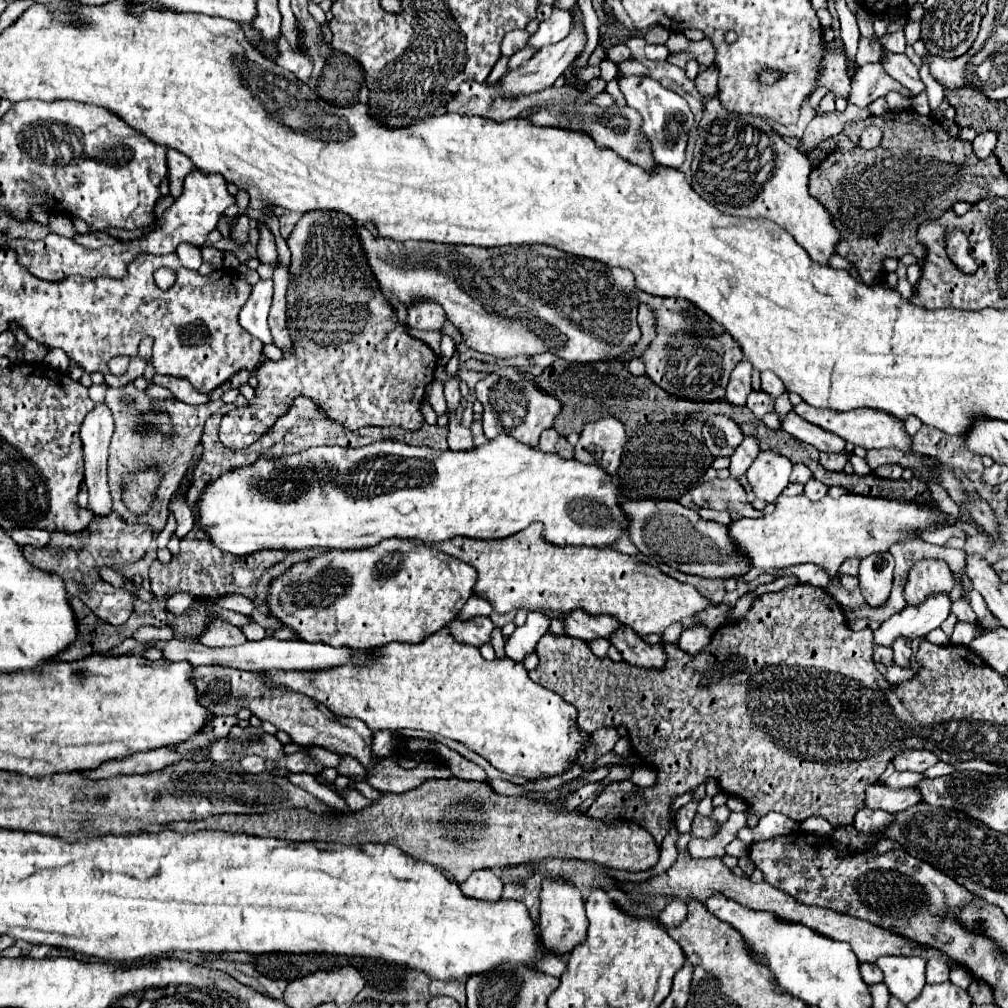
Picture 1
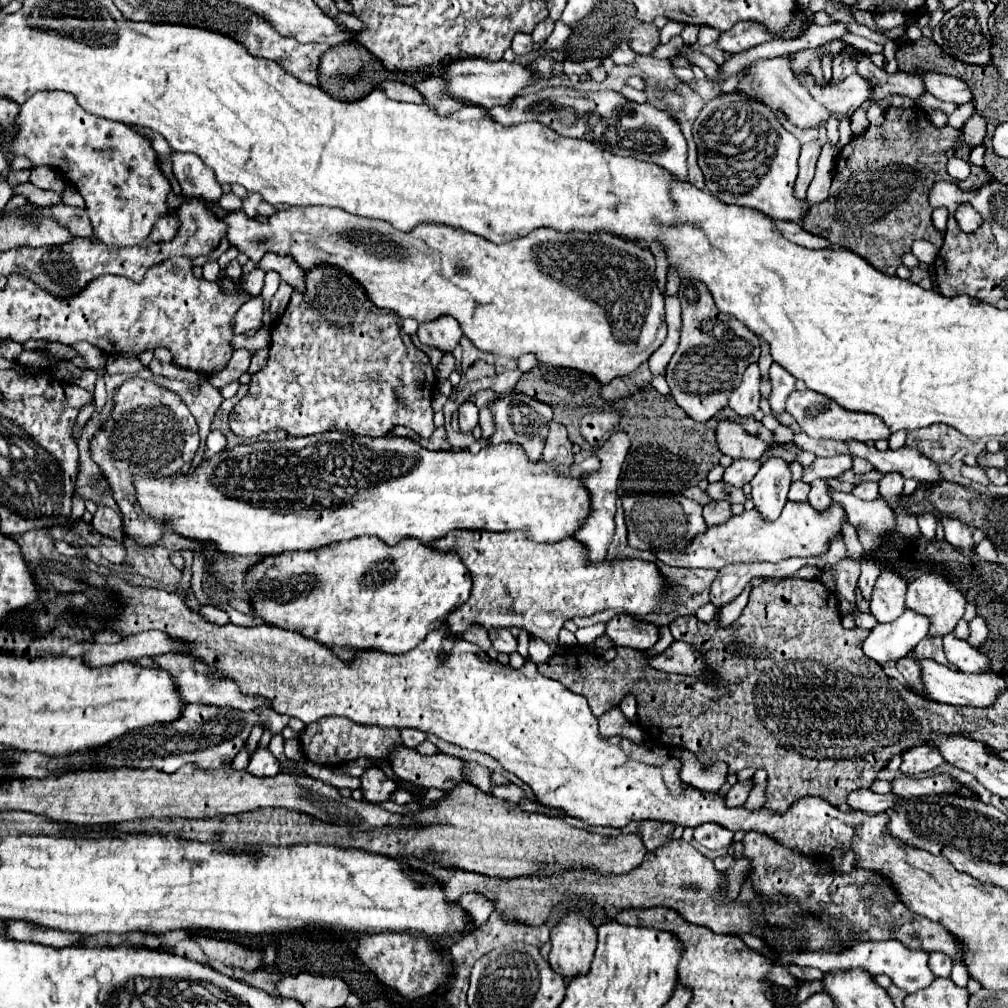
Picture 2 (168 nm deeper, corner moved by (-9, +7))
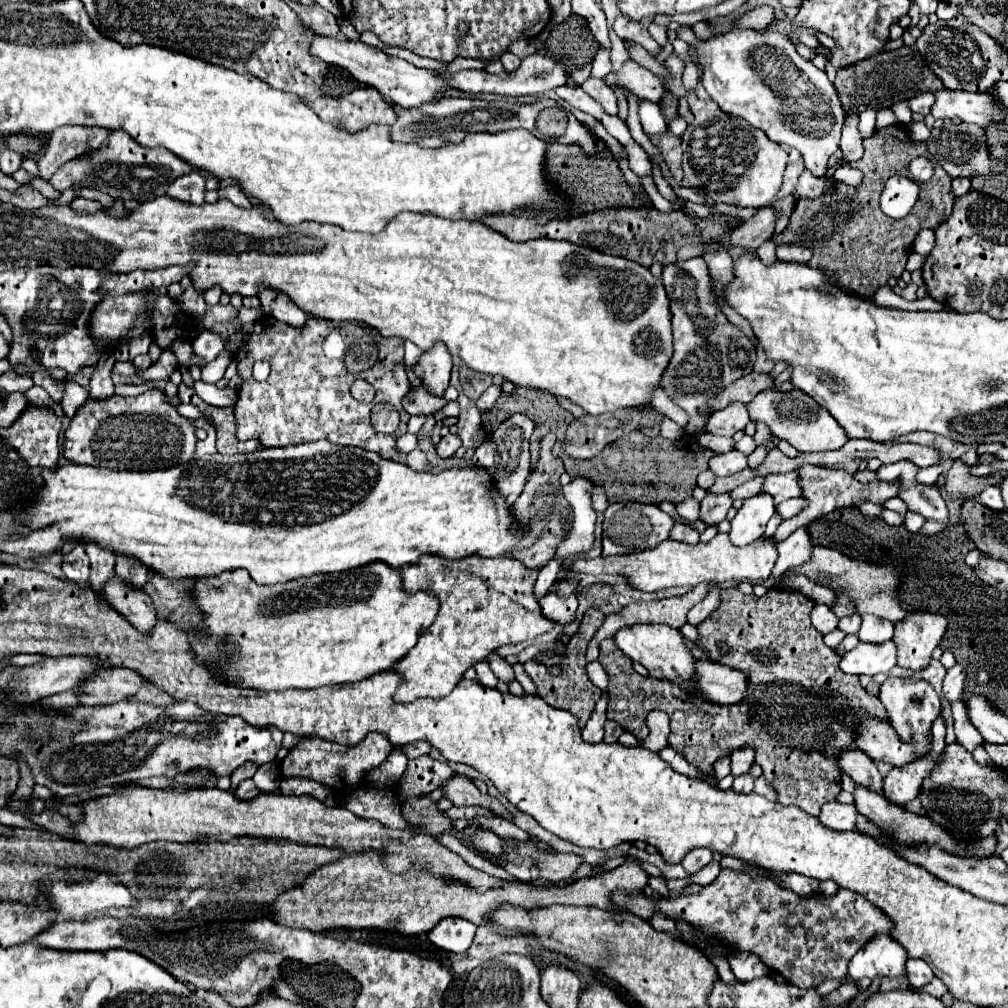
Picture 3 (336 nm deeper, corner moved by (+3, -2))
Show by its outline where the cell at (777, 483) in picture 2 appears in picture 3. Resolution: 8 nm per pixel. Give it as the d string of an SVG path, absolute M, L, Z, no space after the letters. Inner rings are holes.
M757 493L755 497L745 499L743 507L737 511L735 519L731 521L731 529L729 529L731 543L737 547L743 547L763 537L765 525L773 517L773 513L775 513L775 507L773 507L771 495Z

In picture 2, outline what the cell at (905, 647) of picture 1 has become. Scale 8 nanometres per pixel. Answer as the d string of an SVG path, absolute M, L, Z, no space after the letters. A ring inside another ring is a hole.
M921 658L917 662L923 672L923 692L927 692L927 698L937 702L955 704L955 706L991 706L997 694L1005 690L1005 682L1001 674L965 674L941 666L935 660L927 660L927 658Z

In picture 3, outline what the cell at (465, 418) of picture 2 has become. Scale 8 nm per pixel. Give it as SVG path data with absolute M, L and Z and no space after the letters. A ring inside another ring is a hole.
M445 435L443 439L441 439L441 443L435 447L435 451L437 451L437 455L441 457L441 459L447 459L447 457L453 457L455 455L455 451L461 447L461 439L459 439L459 435Z

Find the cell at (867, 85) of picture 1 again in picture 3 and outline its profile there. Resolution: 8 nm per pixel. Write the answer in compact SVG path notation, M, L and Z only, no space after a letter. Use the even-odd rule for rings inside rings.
M685 27L679 37L695 49L701 65L701 83L709 97L727 113L761 129L771 141L797 149L805 169L815 177L827 175L827 159L839 149L843 107L825 71L803 59L789 37L779 31L737 29L701 41Z

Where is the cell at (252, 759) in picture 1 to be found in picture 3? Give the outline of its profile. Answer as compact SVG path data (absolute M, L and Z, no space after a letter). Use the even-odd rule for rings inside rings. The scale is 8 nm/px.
M251 779L241 781L239 787L237 787L237 791L235 791L235 797L239 797L241 801L251 801L251 799L255 799L257 795L259 795L259 789L255 787L255 783L253 783Z

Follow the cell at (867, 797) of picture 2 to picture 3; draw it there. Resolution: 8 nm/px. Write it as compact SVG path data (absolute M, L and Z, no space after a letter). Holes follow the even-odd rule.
M829 801L821 807L821 813L817 817L827 829L835 831L851 831L855 829L857 809L855 805L841 805L837 801Z

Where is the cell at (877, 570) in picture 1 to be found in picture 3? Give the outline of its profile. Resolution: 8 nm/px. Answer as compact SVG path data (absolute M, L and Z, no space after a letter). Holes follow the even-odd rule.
M863 615L859 629L859 641L863 643L883 643L893 637L893 623L877 615Z

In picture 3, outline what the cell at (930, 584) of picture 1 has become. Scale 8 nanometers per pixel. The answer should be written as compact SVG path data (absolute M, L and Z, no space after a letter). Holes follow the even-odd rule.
M909 613L907 621L895 625L897 665L921 671L931 663L931 653L947 631L947 619L937 613Z

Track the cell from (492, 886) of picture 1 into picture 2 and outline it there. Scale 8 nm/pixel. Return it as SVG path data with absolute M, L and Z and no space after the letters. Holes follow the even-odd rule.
M467 892L459 898L461 908L471 916L471 920L475 922L475 926L481 926L487 922L489 914L493 912L495 904L491 904L491 900L487 900L487 896L479 896L475 892Z

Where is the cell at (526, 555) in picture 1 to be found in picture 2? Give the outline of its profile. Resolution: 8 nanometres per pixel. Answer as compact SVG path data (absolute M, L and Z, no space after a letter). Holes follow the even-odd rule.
M451 530L447 536L431 542L431 546L437 550L457 552L473 576L473 590L469 600L463 604L463 608L453 610L451 616L447 618L451 636L461 636L471 624L481 624L487 630L521 626L529 634L551 644L553 654L559 654L561 648L557 646L557 638L565 620L573 616L591 616L607 608L621 608L629 616L643 620L649 614L657 614L663 608L663 604L673 602L673 596L677 594L677 586L671 584L661 574L655 562L637 560L637 558L615 558L615 560L591 562L587 548L575 538L565 538L555 544L539 544L519 530L515 532Z

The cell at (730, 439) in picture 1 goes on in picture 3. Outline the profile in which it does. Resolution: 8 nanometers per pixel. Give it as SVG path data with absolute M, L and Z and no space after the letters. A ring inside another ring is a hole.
M731 449L727 453L715 455L709 459L709 469L717 475L717 477L727 477L733 473L739 473L747 467L747 455L739 453L737 449Z

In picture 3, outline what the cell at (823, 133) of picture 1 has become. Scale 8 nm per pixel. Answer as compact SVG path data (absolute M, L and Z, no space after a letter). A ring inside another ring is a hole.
M769 207L759 209L749 221L745 221L741 227L733 229L729 245L741 247L741 249L757 249L773 235L775 219L777 219L777 215L773 213L773 209L769 209Z

